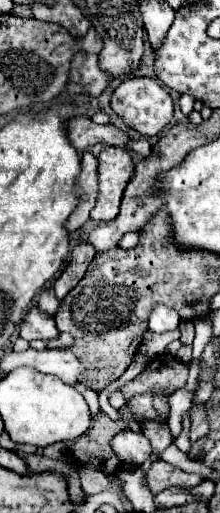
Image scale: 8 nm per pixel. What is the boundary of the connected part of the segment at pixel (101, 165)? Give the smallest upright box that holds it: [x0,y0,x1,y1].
[90,146,134,222]

